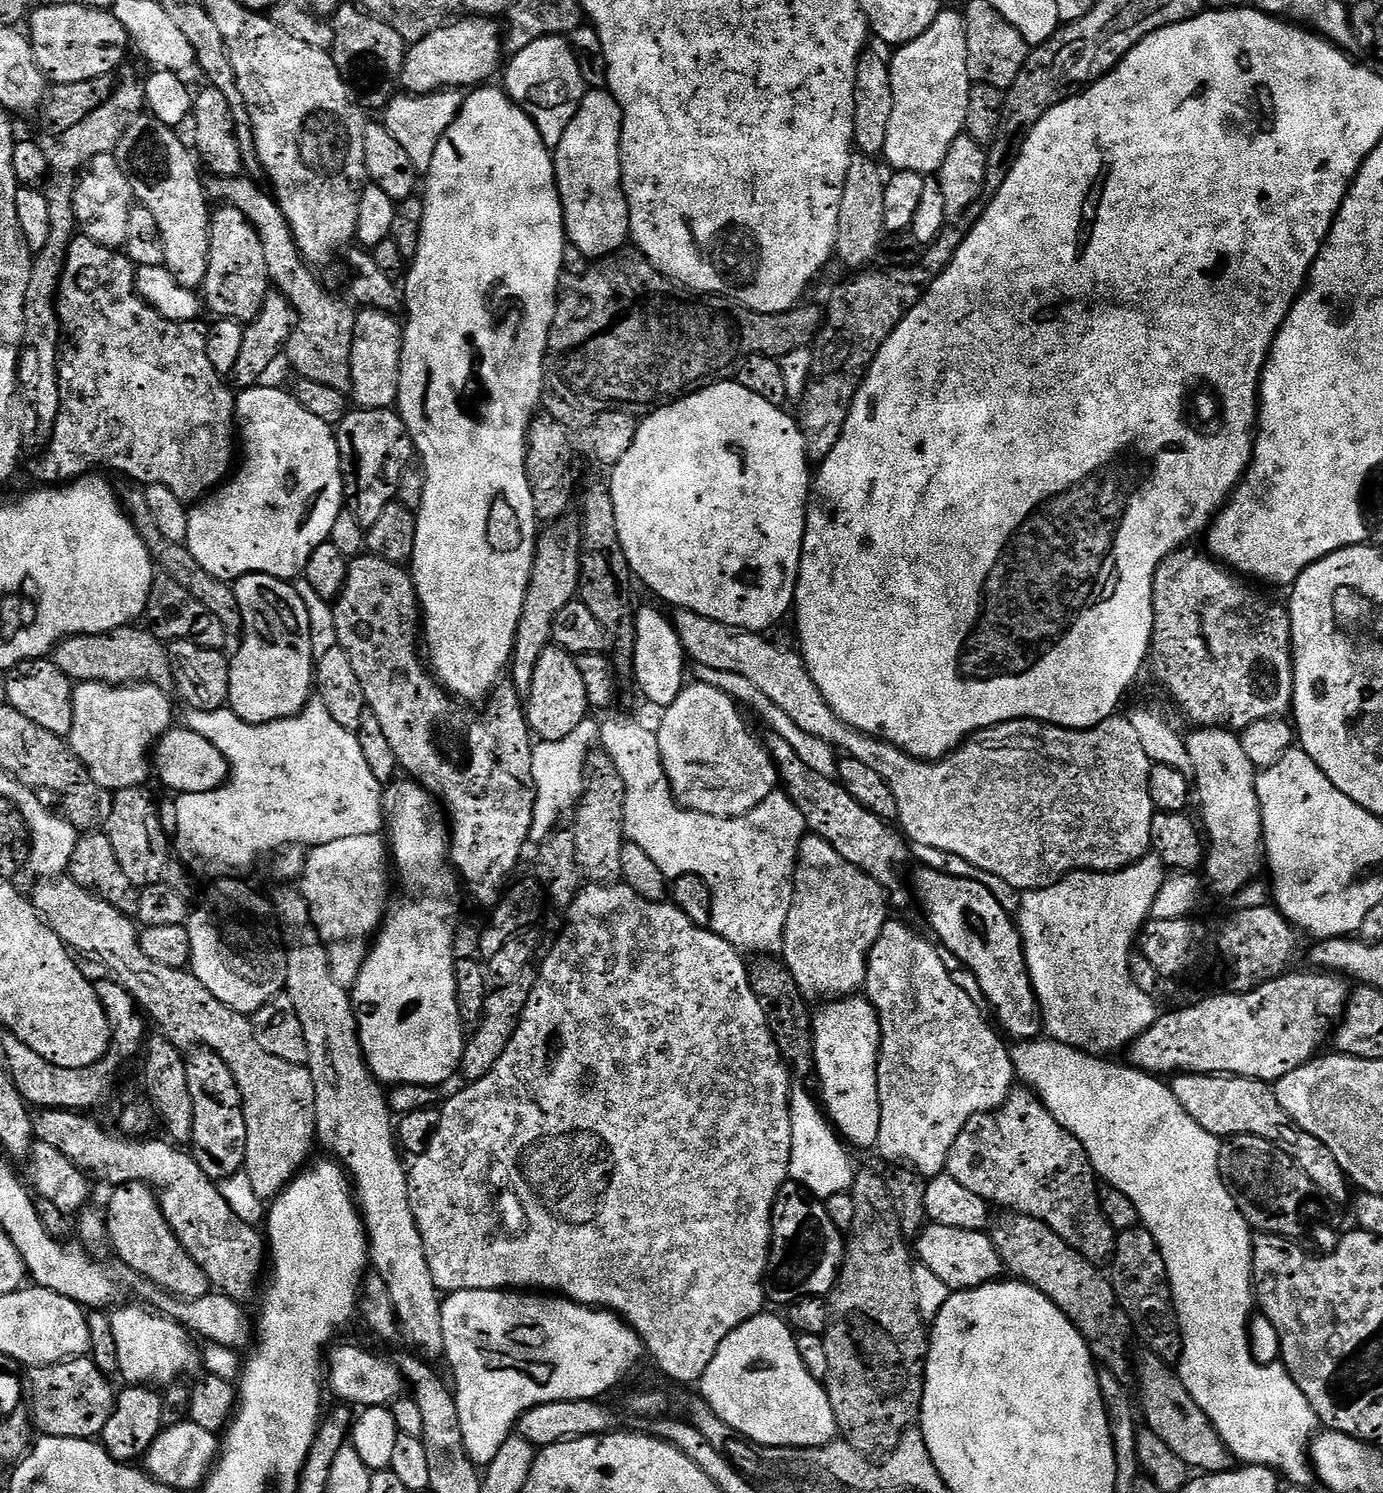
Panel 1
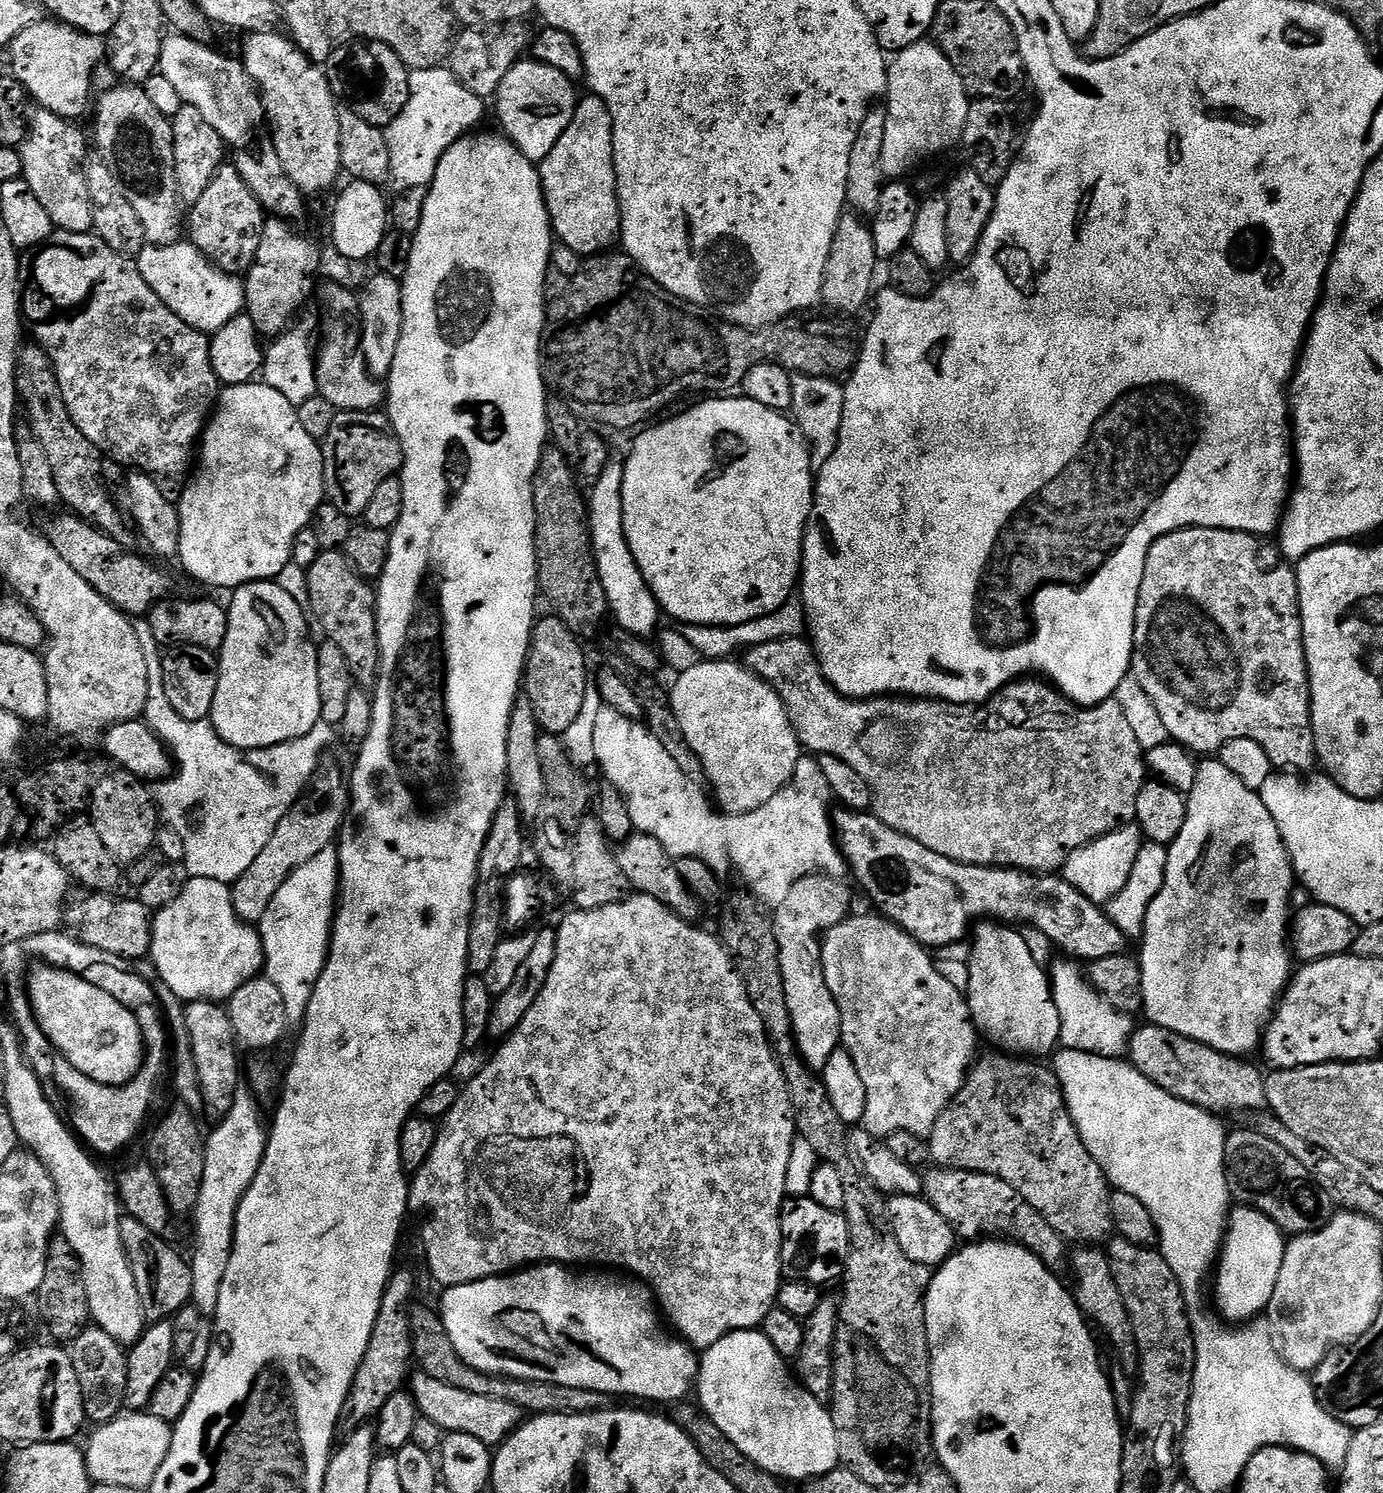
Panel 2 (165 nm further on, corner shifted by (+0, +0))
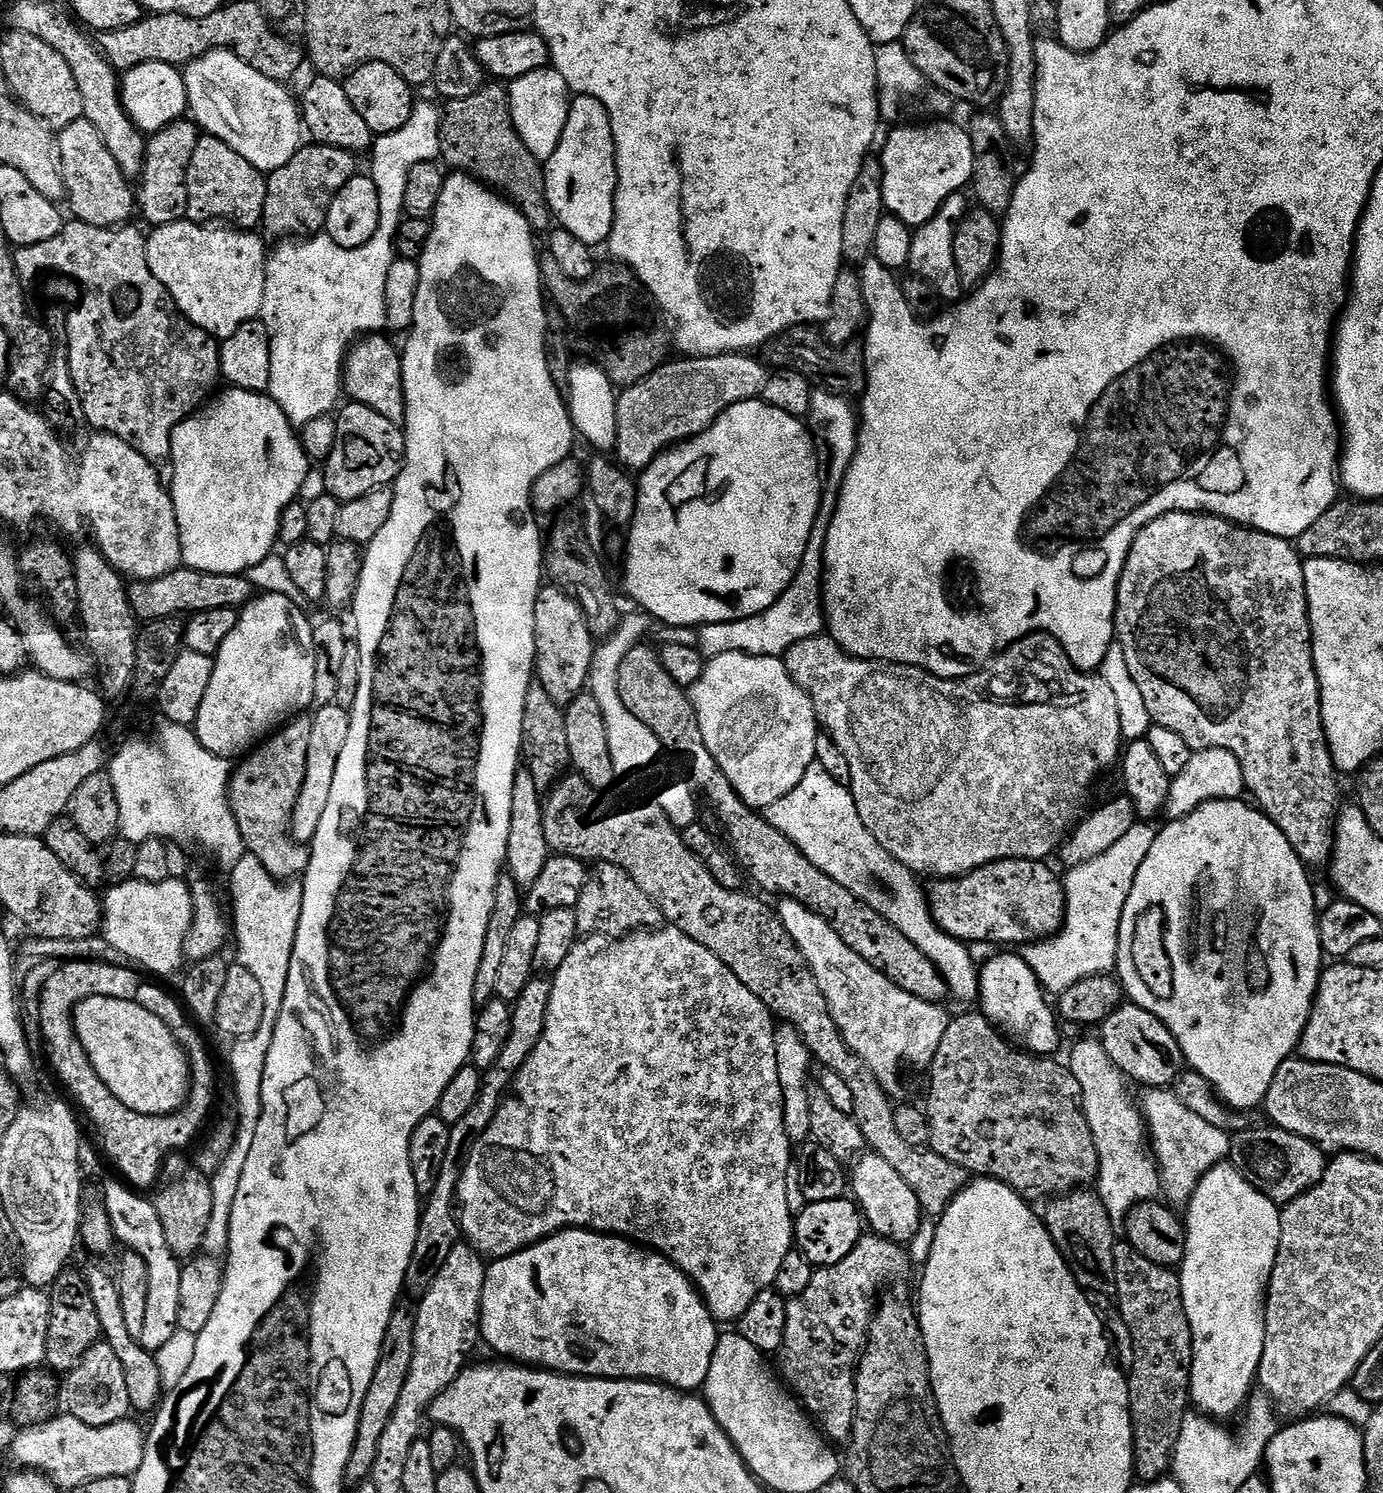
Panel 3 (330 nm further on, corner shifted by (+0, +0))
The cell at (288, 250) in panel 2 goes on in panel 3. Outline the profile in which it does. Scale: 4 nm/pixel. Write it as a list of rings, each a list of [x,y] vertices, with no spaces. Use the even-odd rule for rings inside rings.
[[[315,142],[305,143],[296,151],[294,158],[286,162],[286,166],[267,173],[268,185],[262,228],[265,228],[272,236],[280,236],[276,238],[296,238],[304,234],[299,234],[299,232],[304,232],[307,228],[323,229],[328,222],[328,207],[338,194],[338,190],[342,190],[342,186],[346,186],[346,182],[350,182],[350,178],[357,175],[356,160],[357,157],[353,153],[338,150],[338,146],[326,146]]]

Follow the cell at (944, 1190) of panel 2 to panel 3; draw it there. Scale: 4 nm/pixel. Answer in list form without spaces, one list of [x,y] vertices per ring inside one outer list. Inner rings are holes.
[[[832,1015],[828,1017],[828,1020],[824,1020],[824,1036],[820,1036],[820,1040],[816,1040],[816,1044],[809,1045],[810,1043],[812,1040],[807,1042],[807,1046],[813,1059],[818,1064],[821,1063],[820,1066],[827,1071],[839,1074],[850,1086],[850,1092],[854,1099],[854,1110],[850,1114],[863,1134],[865,1145],[875,1155],[886,1158],[886,1162],[890,1162],[890,1166],[894,1166],[894,1170],[898,1170],[898,1174],[902,1174],[902,1178],[906,1178],[906,1186],[910,1186],[910,1190],[914,1190],[920,1203],[921,1213],[928,1215],[929,1212],[932,1218],[940,1217],[947,1210],[949,1202],[963,1188],[968,1187],[970,1174],[962,1166],[942,1158],[942,1154],[925,1150],[923,1147],[915,1148],[902,1140],[902,1135],[898,1134],[894,1124],[893,1101],[880,1087],[880,1083],[874,1078],[873,1072],[865,1065],[864,1060],[846,1046],[845,1039],[837,1030],[837,1024]]]

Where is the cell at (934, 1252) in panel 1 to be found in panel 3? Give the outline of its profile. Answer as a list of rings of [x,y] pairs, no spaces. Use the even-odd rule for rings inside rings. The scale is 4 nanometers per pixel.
[[[875,1154],[861,1155],[854,1166],[856,1169],[851,1169],[850,1172],[850,1192],[867,1227],[875,1235],[892,1240],[896,1244],[907,1245],[908,1240],[914,1239],[920,1232],[922,1213],[914,1190],[906,1186],[906,1178],[902,1178],[902,1174],[898,1174],[898,1170],[894,1170],[894,1166],[886,1162],[886,1158]]]

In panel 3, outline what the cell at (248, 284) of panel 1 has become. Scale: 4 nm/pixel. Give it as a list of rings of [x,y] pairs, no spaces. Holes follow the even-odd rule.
[[[201,135],[198,146],[194,146],[194,158],[190,158],[188,167],[190,203],[187,219],[193,224],[227,222],[241,230],[255,229],[264,218],[267,185],[265,173],[250,166],[242,154],[230,150],[230,146],[218,138]]]

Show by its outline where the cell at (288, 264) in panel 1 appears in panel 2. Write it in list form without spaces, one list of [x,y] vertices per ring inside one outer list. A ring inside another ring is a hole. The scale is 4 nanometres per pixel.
[[[332,284],[324,292],[324,316],[322,332],[328,337],[318,344],[316,358],[316,391],[330,402],[337,412],[375,412],[386,404],[386,388],[368,370],[362,350],[362,322],[360,321],[360,298],[354,291]]]

